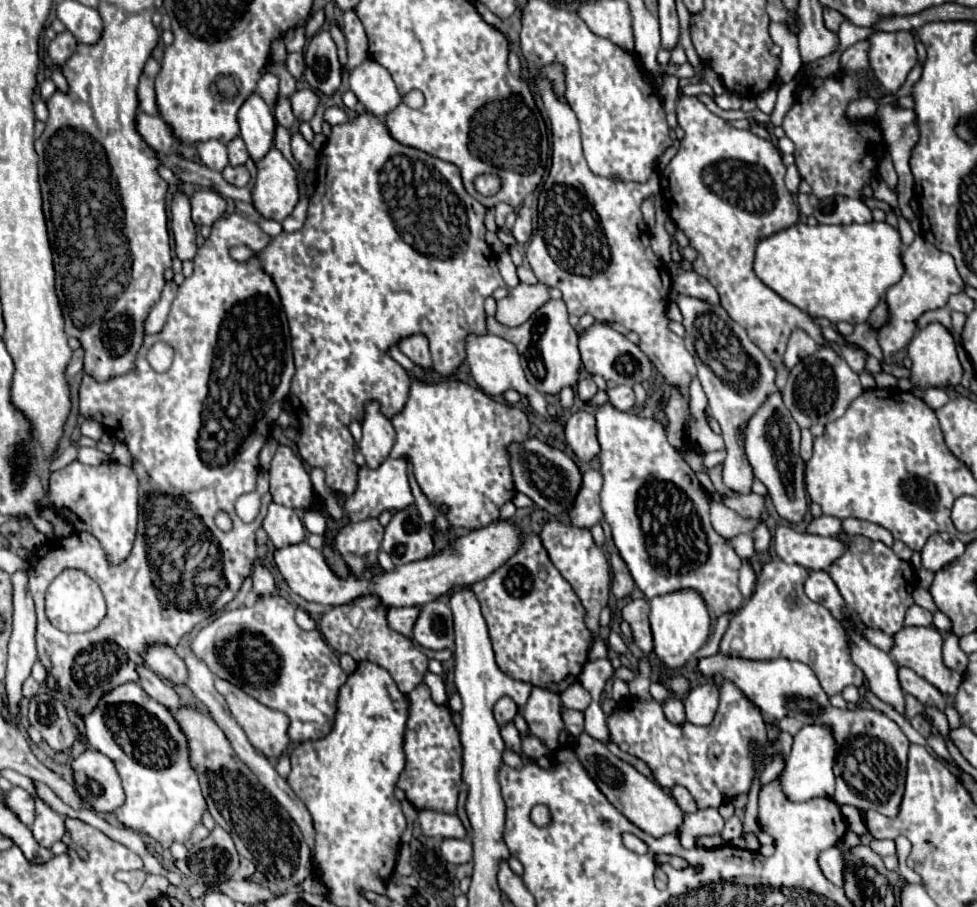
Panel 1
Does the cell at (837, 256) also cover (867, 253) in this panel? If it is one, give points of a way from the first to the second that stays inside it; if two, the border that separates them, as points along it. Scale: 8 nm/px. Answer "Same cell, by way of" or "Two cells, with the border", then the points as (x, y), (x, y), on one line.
Same cell, by way of (854, 246)

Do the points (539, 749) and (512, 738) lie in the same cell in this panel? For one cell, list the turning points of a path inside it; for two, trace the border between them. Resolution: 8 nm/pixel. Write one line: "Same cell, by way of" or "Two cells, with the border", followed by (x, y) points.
Two cells, with the border (522, 737), (522, 750), (523, 753), (526, 755), (527, 759)

